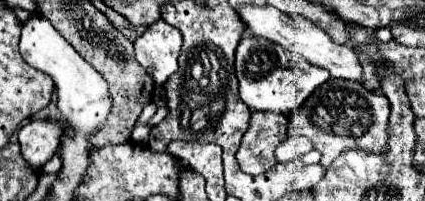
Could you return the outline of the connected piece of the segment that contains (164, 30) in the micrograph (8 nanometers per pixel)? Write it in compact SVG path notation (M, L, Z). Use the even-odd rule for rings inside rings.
M163 19L151 23L133 45L137 63L141 63L141 67L149 71L155 87L161 87L169 79L169 75L177 71L181 33Z

